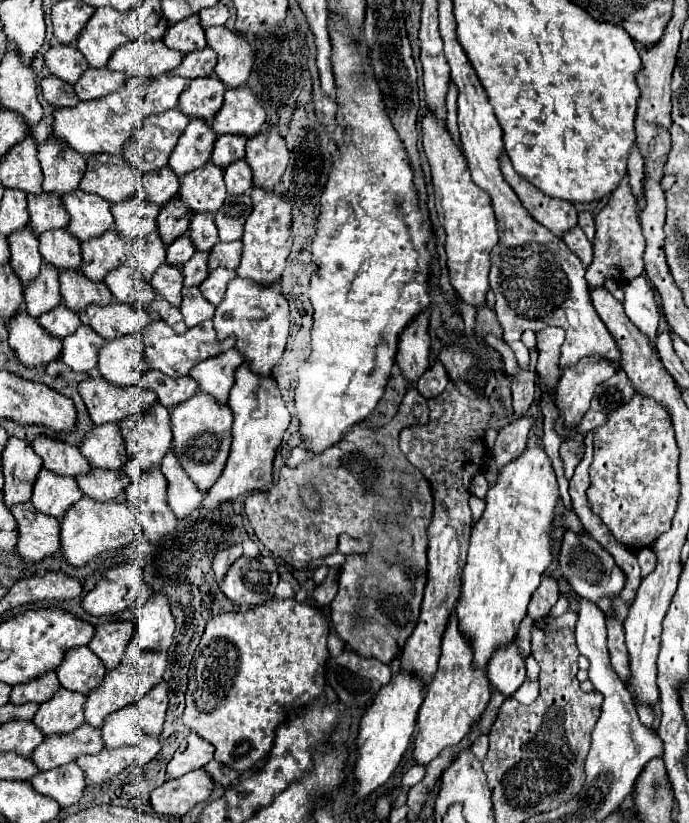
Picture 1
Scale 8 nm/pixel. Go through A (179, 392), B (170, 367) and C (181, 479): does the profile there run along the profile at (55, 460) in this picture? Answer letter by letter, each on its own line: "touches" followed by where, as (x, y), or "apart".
A: apart
B: apart
C: apart

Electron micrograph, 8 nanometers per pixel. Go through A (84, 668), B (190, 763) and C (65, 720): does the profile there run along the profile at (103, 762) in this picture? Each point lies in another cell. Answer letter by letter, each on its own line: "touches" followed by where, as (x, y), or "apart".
A: apart
B: apart
C: apart

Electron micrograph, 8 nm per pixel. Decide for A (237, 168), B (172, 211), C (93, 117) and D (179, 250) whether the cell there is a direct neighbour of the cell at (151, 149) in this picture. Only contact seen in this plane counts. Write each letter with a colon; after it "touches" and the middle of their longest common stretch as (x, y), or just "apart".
A: apart
B: apart
C: touches (127, 139)
D: apart

